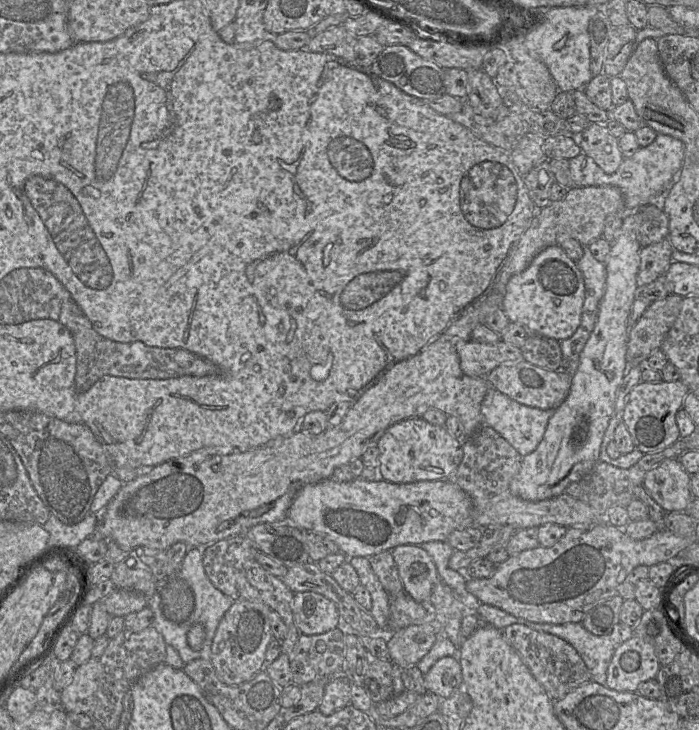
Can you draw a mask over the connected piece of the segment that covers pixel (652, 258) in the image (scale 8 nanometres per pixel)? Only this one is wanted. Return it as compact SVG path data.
M669 237L641 248L638 287L648 285L664 275L673 261L673 250Z

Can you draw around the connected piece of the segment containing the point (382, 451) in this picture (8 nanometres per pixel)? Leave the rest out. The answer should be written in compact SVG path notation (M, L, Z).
M413 417L390 426L378 440L378 473L391 483L414 483L449 479L463 458L462 441L453 437L444 426L433 425L421 417Z

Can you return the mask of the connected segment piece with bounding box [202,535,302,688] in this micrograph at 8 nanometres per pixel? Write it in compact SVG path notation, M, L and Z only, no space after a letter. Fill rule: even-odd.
M244 535L229 537L209 544L206 547L202 547L202 551L206 575L218 590L233 601L247 600L264 603L282 618L287 628L287 633L280 643L280 655L272 663L266 664L264 671L280 688L291 684L291 655L297 640L302 635L294 623L291 610L295 593L280 578L273 576L260 566L256 561L256 555L261 552Z

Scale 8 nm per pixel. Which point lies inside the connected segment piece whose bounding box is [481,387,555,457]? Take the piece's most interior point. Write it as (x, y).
(523, 427)

